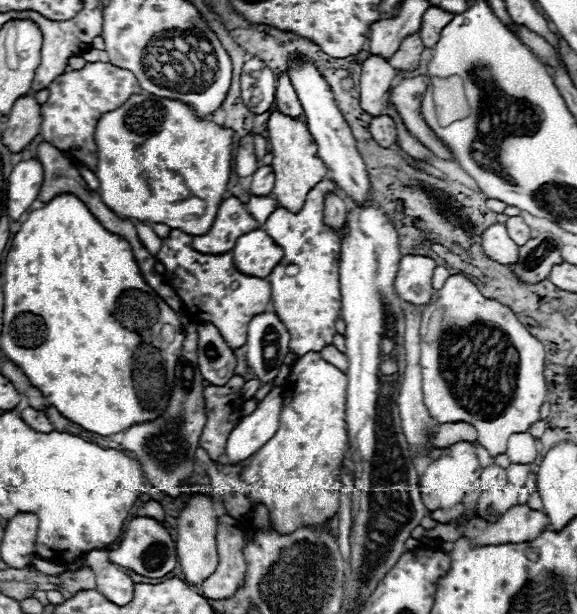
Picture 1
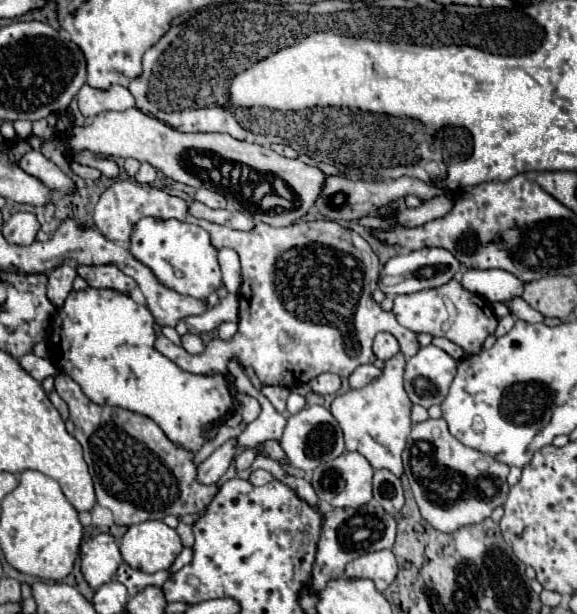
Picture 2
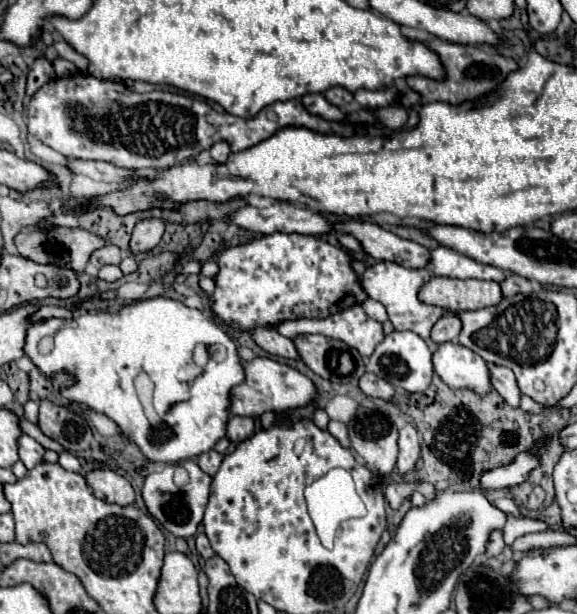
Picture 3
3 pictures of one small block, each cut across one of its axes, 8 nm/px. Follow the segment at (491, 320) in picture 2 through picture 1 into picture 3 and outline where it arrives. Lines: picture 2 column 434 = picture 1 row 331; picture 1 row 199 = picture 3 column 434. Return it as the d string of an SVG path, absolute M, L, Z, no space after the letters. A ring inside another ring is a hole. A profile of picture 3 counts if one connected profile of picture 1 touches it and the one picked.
M378 262L374 266L368 266L366 272L362 274L364 280L364 290L372 300L378 300L386 306L388 310L388 318L394 324L396 330L412 330L416 332L420 338L428 340L430 338L430 330L436 324L436 320L446 312L444 308L438 306L428 306L424 302L418 300L418 288L426 282L426 276L430 276L428 270L410 270L410 268L402 268L400 264L386 264L386 262Z

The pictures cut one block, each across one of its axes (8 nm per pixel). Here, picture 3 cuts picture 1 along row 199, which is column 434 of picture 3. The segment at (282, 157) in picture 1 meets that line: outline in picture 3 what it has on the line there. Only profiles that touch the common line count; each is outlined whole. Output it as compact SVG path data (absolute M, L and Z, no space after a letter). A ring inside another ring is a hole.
M434 276L420 288L418 298L424 304L440 306L452 312L464 312L498 304L502 300L502 292L500 284L492 280L458 280Z

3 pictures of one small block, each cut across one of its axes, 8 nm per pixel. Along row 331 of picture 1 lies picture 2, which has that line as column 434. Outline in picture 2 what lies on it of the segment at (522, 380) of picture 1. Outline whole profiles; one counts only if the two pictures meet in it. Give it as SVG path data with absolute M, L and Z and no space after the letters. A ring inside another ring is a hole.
M444 418L426 420L412 426L406 450L402 452L404 470L412 476L412 492L420 514L442 532L454 532L468 524L486 520L508 496L508 466L496 458L464 446L448 432Z

